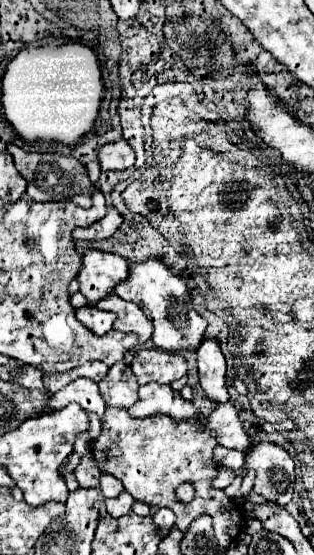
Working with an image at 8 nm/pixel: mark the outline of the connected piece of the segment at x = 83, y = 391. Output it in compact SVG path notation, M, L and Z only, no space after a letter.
M75 379L71 381L67 387L63 387L59 393L51 395L49 401L47 401L47 409L49 411L57 411L57 409L63 409L67 403L79 403L81 409L85 409L87 413L93 411L97 413L99 417L103 415L105 411L105 401L101 399L101 393L99 393L99 387L95 381L91 379Z

